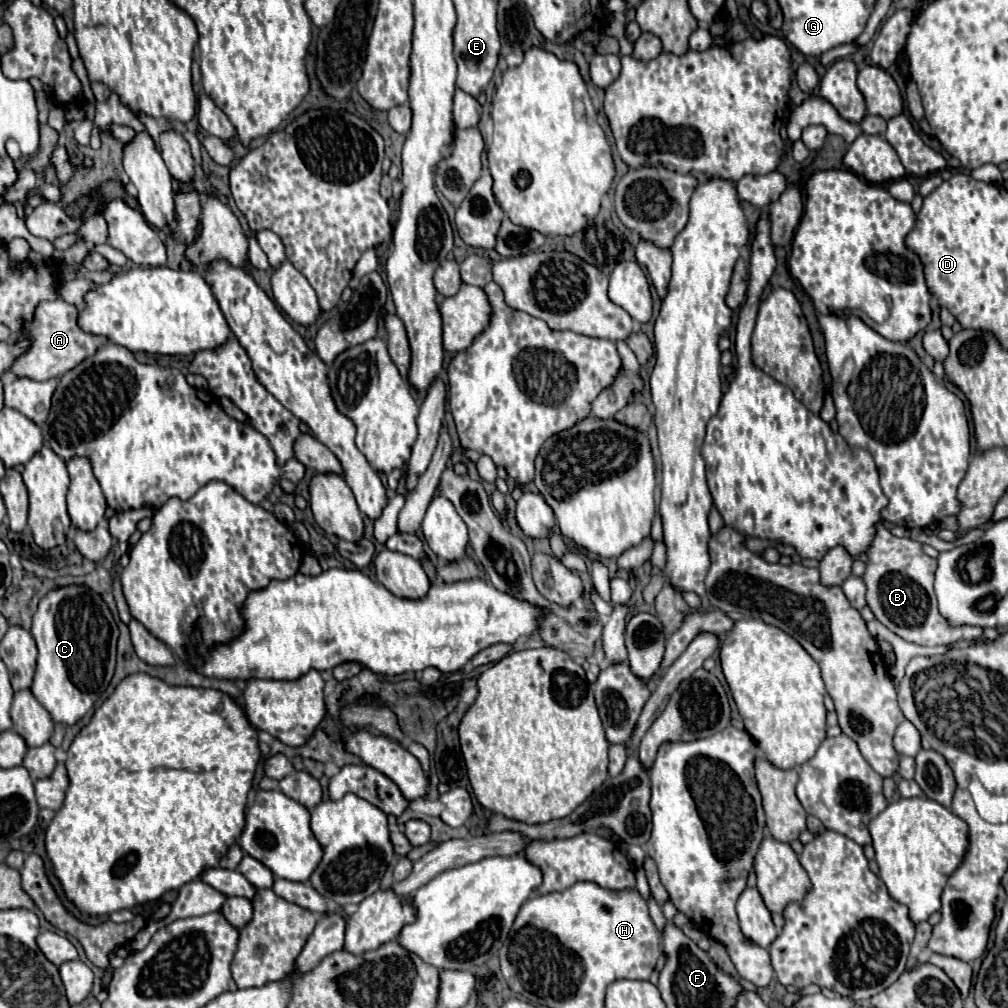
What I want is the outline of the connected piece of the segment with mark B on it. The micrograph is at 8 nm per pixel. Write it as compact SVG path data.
M882 522L874 524L876 528L876 536L870 544L868 550L868 562L866 562L866 572L864 572L864 582L866 582L866 600L868 606L872 608L874 616L894 634L898 634L900 638L920 644L920 646L940 646L940 644L954 644L960 640L976 640L982 636L982 628L978 626L952 626L936 608L936 596L932 590L932 580L934 580L934 572L936 572L936 558L930 558L922 552L922 544L914 542L910 538L896 538L892 536Z

